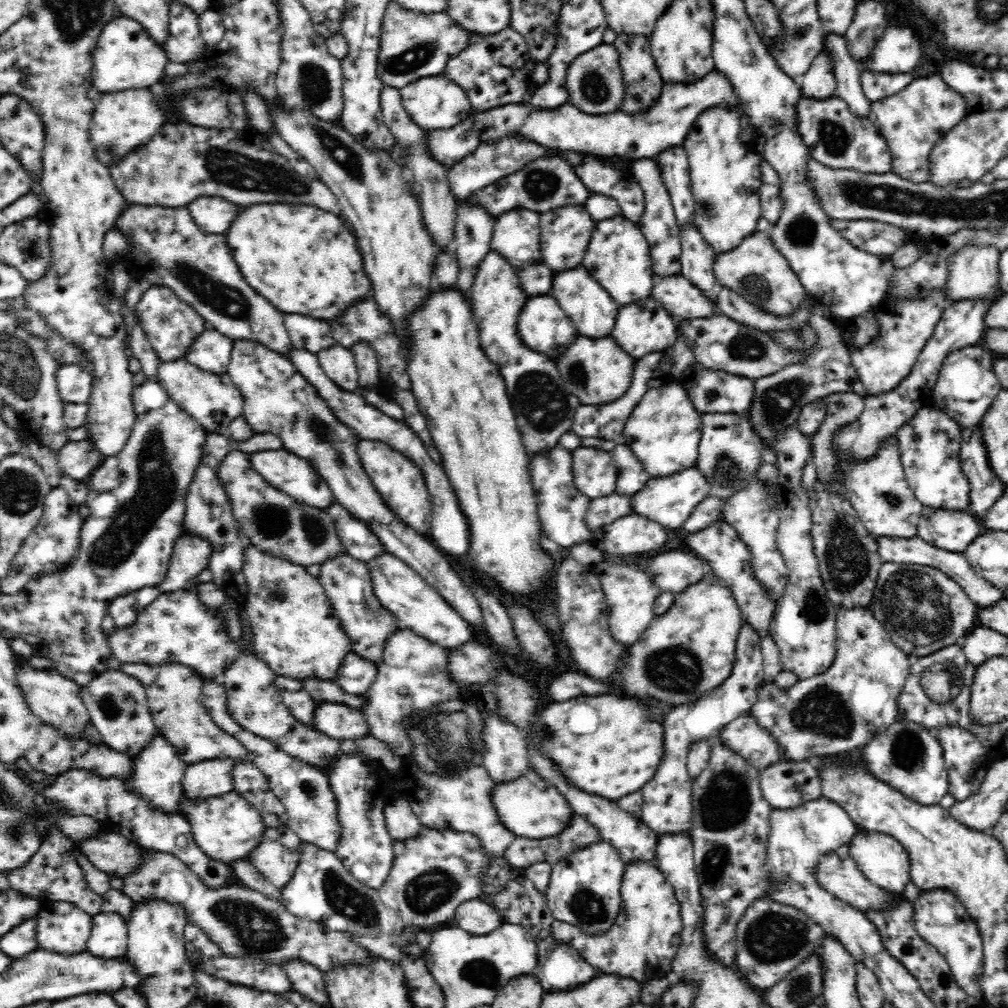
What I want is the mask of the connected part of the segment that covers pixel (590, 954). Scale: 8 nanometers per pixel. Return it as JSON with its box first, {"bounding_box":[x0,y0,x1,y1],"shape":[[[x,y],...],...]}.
{"bounding_box":[552,861,683,983],"shape":[[[652,861],[626,864],[621,884],[621,916],[606,936],[587,936],[578,927],[554,920],[552,935],[558,941],[572,945],[583,959],[600,973],[628,977],[644,983],[648,979],[671,975],[674,957],[682,946],[683,920],[675,888]]]}

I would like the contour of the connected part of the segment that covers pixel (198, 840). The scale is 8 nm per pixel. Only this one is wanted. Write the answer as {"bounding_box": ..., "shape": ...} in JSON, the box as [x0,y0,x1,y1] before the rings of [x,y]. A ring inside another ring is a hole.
{"bounding_box":[178,791,267,866],"shape":[[[236,791],[220,796],[204,796],[204,799],[201,796],[200,799],[194,799],[183,792],[180,798],[178,813],[190,823],[195,843],[210,858],[228,866],[235,860],[246,858],[267,830],[260,812]]]}

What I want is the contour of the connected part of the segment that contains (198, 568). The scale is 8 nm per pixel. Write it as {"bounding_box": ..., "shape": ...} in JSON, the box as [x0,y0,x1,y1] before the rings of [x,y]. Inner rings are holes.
{"bounding_box":[157,532,212,593],"shape":[[[183,532],[175,540],[166,578],[157,587],[162,593],[174,592],[174,590],[180,590],[180,588],[184,590],[195,589],[194,578],[208,566],[210,552],[212,552],[212,549],[210,549],[210,543],[206,539]]]}

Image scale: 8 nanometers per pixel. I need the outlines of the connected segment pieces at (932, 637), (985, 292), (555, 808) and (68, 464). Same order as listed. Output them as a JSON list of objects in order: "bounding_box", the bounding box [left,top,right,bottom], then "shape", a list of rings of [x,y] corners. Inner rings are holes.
[{"bounding_box":[871,562,977,657],"shape":[[[885,562],[880,567],[871,604],[873,615],[905,653],[923,657],[961,642],[974,627],[977,605],[967,592],[942,571],[922,565]]]},{"bounding_box":[946,244,1000,301],"shape":[[[964,244],[958,250],[949,252],[946,256],[948,278],[946,291],[952,301],[976,300],[986,298],[994,292],[1000,278],[1000,263],[998,248],[994,244]]]},{"bounding_box":[493,768,574,840],"shape":[[[532,768],[520,778],[496,785],[493,788],[493,798],[500,821],[516,837],[532,840],[554,838],[566,832],[574,820],[574,810],[565,800],[565,796]]]},{"bounding_box":[59,438,105,480],"shape":[[[89,438],[68,441],[59,452],[60,470],[76,480],[86,480],[105,459]]]}]

